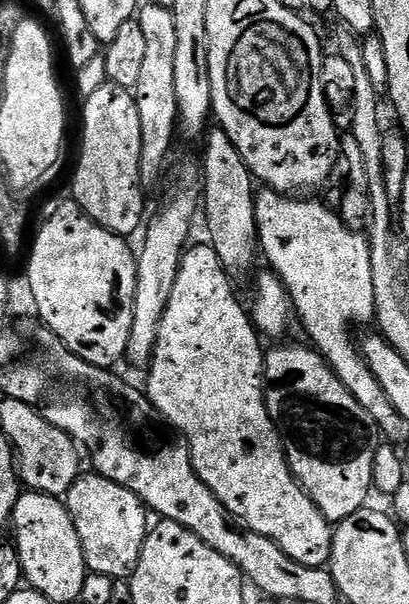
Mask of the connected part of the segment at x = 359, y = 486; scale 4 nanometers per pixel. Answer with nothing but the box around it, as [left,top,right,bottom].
[265,344,379,522]

